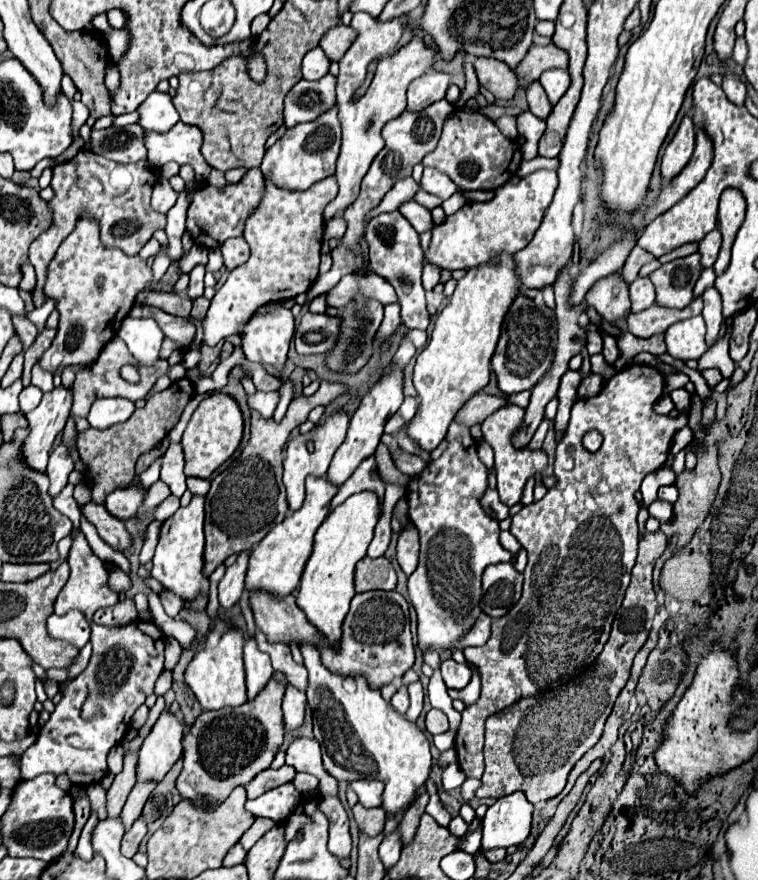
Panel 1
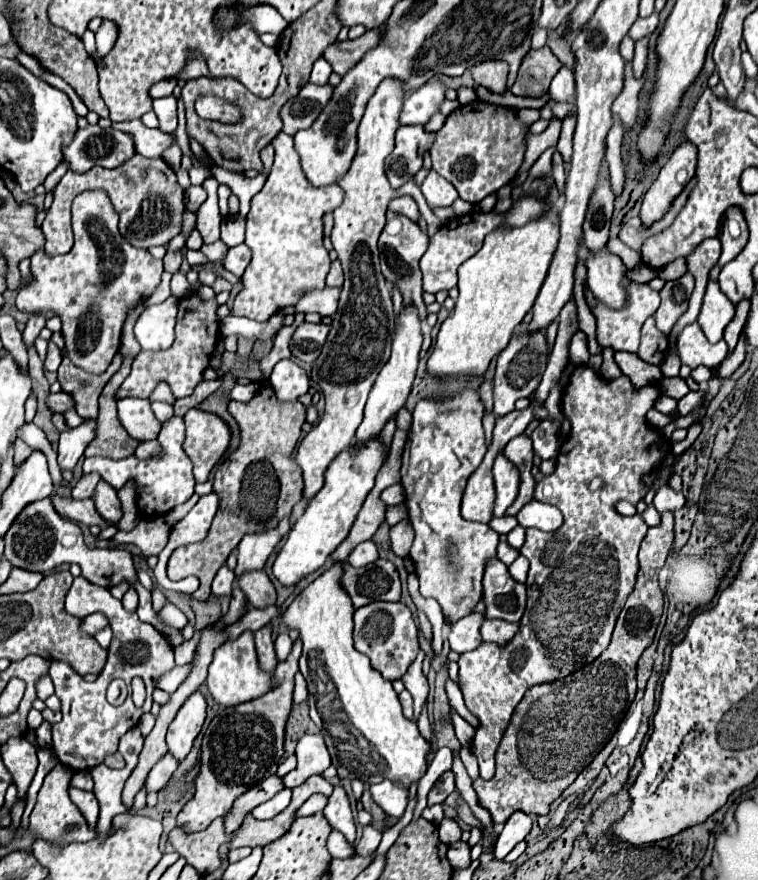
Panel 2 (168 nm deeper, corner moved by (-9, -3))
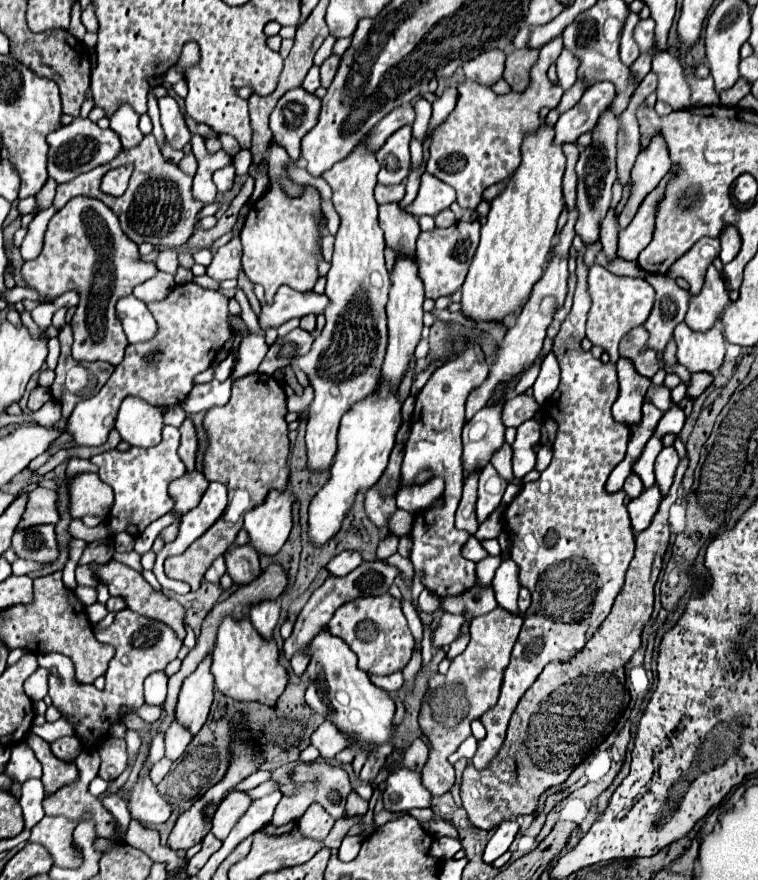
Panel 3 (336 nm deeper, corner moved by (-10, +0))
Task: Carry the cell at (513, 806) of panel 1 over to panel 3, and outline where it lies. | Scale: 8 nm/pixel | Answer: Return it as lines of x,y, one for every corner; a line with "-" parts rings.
509,820
509,822
501,822
499,828
495,830
493,838
487,842
487,848
485,848
485,854
483,854
483,860
485,862
495,862
501,854
505,854
511,846
511,842
515,840
519,832
519,824
515,820

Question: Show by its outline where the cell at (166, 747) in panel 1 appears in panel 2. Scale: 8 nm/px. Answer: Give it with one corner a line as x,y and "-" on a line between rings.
198,689
180,707
180,711
178,711
176,719
170,723
170,729
166,735
168,749
180,761
190,753
192,743
198,737
204,719
206,719
206,699
204,699
202,691

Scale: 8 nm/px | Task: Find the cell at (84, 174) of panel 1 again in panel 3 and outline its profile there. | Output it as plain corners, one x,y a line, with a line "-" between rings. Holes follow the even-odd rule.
147,134
139,146
135,146
131,150
123,150
109,164
97,166
91,172
85,172
83,176
77,176
71,182
59,184
53,206
59,210
73,196
79,196
79,194
87,192
87,196
95,196
95,198
103,200
117,214
123,232
135,244
151,242
151,244
161,246
161,248
179,248
193,234
195,216
201,210
201,204
191,194
191,182
193,182
191,176
183,174
173,162
169,162
169,160
165,160
161,156
161,150
159,150
153,134
-
123,164
133,164
133,174
131,174
131,180
129,180
129,188
125,190
123,196
107,196
107,194
103,194
101,188
99,188
101,178
111,168
117,168
117,166
123,166

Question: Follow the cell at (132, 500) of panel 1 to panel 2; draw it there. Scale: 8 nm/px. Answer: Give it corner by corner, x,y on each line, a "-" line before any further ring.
100,481
94,489
94,495
92,495
92,501
94,501
94,507
96,511
110,523
116,523
120,517
122,517
122,509
120,509
120,499
116,495
116,491
106,485
104,481

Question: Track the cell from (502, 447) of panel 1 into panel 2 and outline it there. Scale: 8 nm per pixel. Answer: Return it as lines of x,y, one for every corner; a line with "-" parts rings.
500,453
498,459
494,461
492,477
494,477
494,489
496,489
492,517
502,517
504,511
512,505
512,501
518,495
518,469
512,463
508,463
508,459
504,459
504,455

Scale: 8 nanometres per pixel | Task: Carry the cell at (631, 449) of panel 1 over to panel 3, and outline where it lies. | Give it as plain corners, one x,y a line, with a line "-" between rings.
579,252
577,290
575,290
573,308
569,316
565,318
553,342
553,352
557,354
557,360
561,366
561,384
557,392
543,406
545,414
559,422
559,432
553,442
553,460
547,466
547,470
541,472
539,480
523,484
523,492
507,506
503,514
507,522
505,528
511,534
515,534
511,558
521,568
519,580
521,580
521,586
525,586
531,592
531,606
525,612
523,630
513,648
511,662
505,668
499,702
481,716
487,736
477,744
477,752
473,756
473,766
477,770
487,768
489,762
499,754
499,748
503,746
503,740
505,740
509,718
515,712
519,698
535,682
535,678
543,672
543,668
549,662
567,662
575,658
577,652
585,648
587,638
595,634
595,628
599,628
599,624
603,624
603,620
609,616
613,608
613,600
623,588
625,572
635,554
635,532
631,528
629,512
623,504
627,494
625,490
619,490
613,494
605,490
611,470
625,456
629,428
625,424
617,424
611,416
611,406
618,396
615,364
603,364
601,360
593,358
591,352
583,352
579,344
585,338
585,320
587,320
589,306
591,306
591,300
587,294
587,268
583,264
583,254

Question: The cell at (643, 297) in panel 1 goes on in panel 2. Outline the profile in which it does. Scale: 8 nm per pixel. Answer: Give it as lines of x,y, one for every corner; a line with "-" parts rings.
628,281
626,285
626,305
622,309
610,309
604,303
596,301
590,311
596,317
596,341
600,347
610,347
612,351
628,351
628,353
636,353
638,349
638,339
640,339
640,329
642,323
654,315
654,311
658,309
660,303
660,295
658,291
650,289
648,285
640,285
640,283
632,283

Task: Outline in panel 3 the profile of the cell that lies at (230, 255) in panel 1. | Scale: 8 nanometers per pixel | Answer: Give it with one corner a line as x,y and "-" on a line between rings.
233,236
213,256
213,262
207,266
207,276
211,276
215,282
221,282
227,278
237,278
239,272
241,272
241,242
239,236

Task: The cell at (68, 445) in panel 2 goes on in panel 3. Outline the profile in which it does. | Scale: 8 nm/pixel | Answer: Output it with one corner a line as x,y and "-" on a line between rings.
195,282
175,286
165,300
149,304
149,310
159,322
157,336
149,342
129,344
125,350
125,360
115,368
107,384
93,398
79,402
69,416
65,432
73,436
75,446
105,444
109,430
115,426
115,416
121,402
131,394
159,408
183,402
193,390
195,376
209,368
217,352
233,334
227,318
227,296
219,290
201,288

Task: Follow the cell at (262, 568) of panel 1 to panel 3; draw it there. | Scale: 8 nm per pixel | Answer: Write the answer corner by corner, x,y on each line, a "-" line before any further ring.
393,392
387,398
379,398
377,394
371,394
365,400
361,400
359,404
355,404
355,408
351,408
351,412
347,412
343,416
341,428
339,428
339,436
337,436
337,454
335,454
335,462
331,466
331,478
313,496
311,506
309,506
309,542
313,546
317,546
317,548
325,546
339,532
345,514
355,504
357,492
369,490
381,478
383,470
387,468
389,454
391,454
393,446
395,446
395,434
397,434
399,426
401,426
401,402
397,400
397,394
393,398

